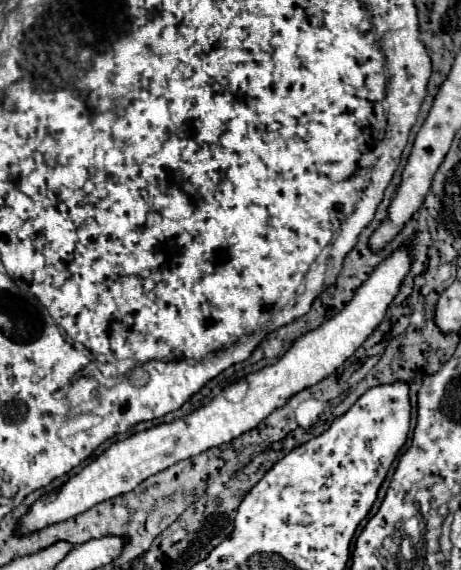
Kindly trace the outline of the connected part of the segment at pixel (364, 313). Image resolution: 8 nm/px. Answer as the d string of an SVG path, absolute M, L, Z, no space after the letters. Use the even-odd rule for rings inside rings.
M400 246L398 250L394 250L386 260L382 260L376 266L370 278L356 290L354 298L336 316L326 320L316 330L306 332L298 340L294 340L292 348L276 364L270 364L258 372L248 374L246 376L248 392L244 394L240 402L230 402L224 394L218 394L210 404L194 410L192 414L180 420L174 420L170 424L160 424L144 432L136 432L128 436L126 440L112 444L106 452L102 452L96 460L92 460L80 474L72 476L60 488L44 494L20 520L16 534L28 534L28 532L46 528L48 524L74 518L104 500L110 500L134 490L148 476L162 472L164 468L180 460L186 460L208 448L226 444L242 436L244 432L258 426L276 408L282 408L294 394L334 374L364 344L364 340L374 332L374 328L384 320L384 314L390 302L396 298L406 274L410 272L410 264L412 264L410 250L412 250L410 246Z

